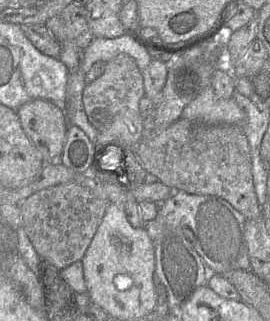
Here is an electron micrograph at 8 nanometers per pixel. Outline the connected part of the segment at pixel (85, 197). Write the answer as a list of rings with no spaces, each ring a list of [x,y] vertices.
[[[76,176],[70,182],[40,190],[22,201],[19,205],[21,225],[41,260],[61,270],[81,262],[110,204],[91,176]]]

